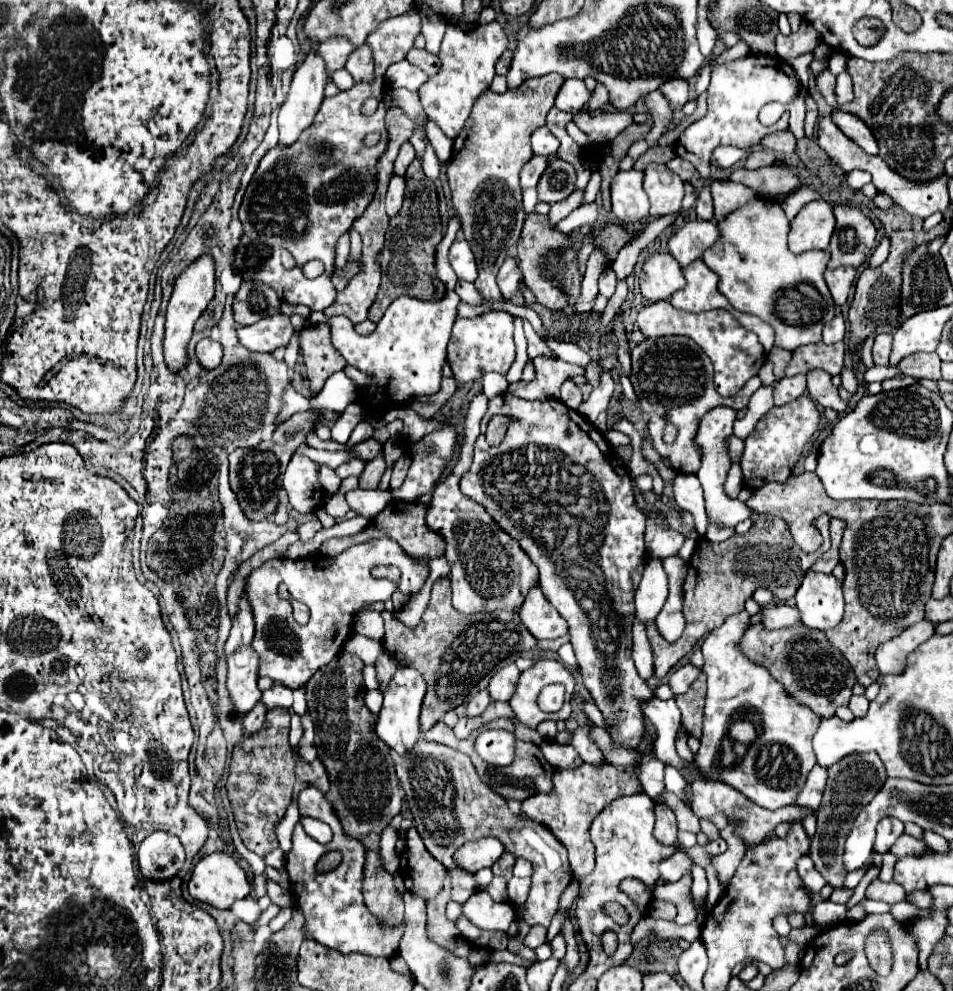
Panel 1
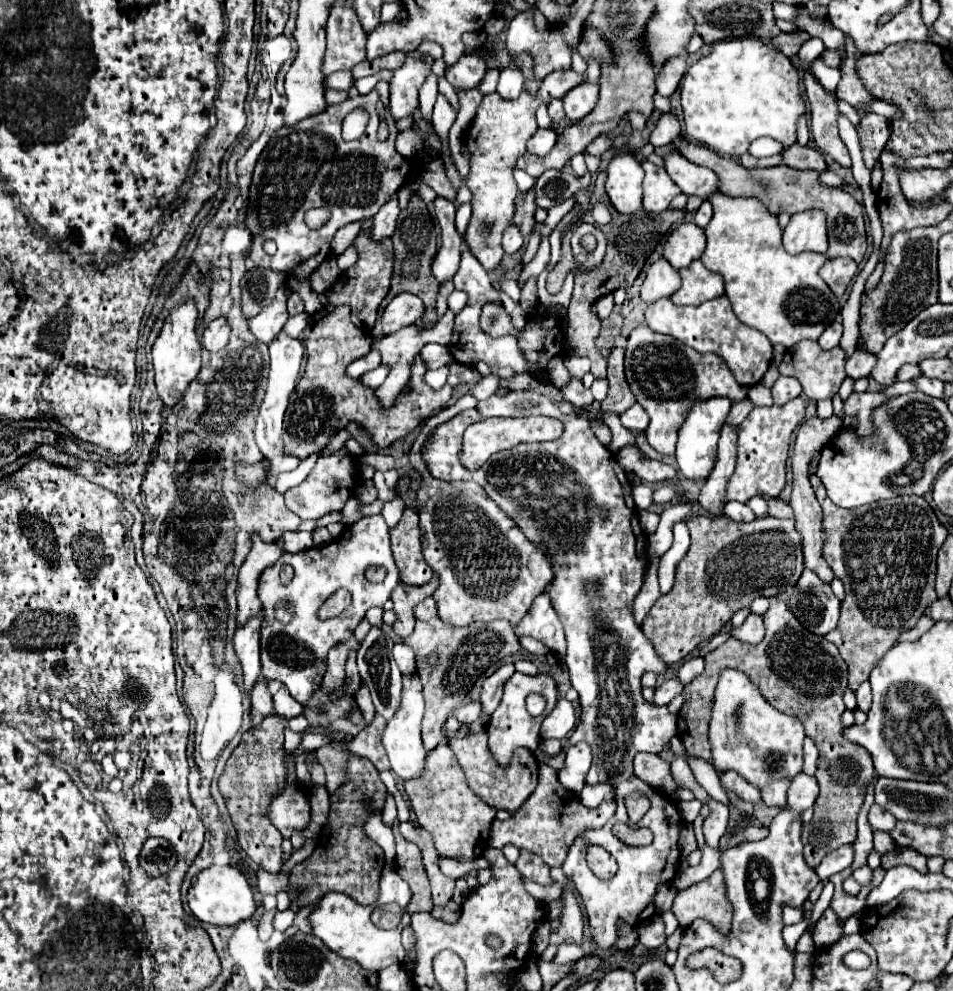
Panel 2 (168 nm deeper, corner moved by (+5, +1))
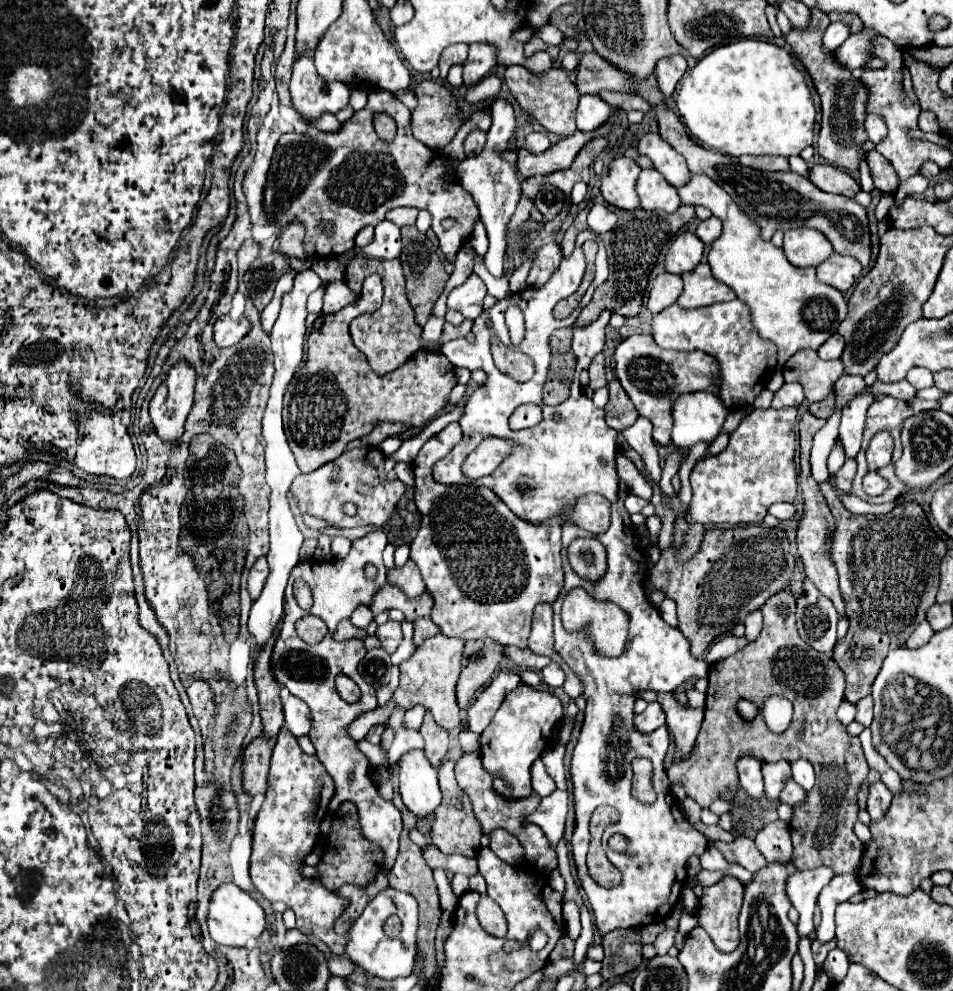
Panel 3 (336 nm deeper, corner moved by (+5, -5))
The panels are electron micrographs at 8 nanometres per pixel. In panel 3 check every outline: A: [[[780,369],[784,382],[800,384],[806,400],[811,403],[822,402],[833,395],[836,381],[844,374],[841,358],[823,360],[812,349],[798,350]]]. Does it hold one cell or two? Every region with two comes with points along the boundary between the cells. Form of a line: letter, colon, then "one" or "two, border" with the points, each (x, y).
A: one

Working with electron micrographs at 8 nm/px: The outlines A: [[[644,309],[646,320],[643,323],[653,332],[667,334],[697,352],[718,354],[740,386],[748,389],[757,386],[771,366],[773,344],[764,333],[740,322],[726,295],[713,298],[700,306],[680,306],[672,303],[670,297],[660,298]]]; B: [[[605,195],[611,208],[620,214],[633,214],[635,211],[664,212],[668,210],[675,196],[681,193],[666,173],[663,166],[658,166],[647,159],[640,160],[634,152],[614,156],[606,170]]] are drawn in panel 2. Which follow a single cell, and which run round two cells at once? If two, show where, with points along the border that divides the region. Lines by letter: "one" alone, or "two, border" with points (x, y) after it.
A: one
B: two, border (642, 160), (640, 163), (644, 173), (641, 181), (642, 209)

